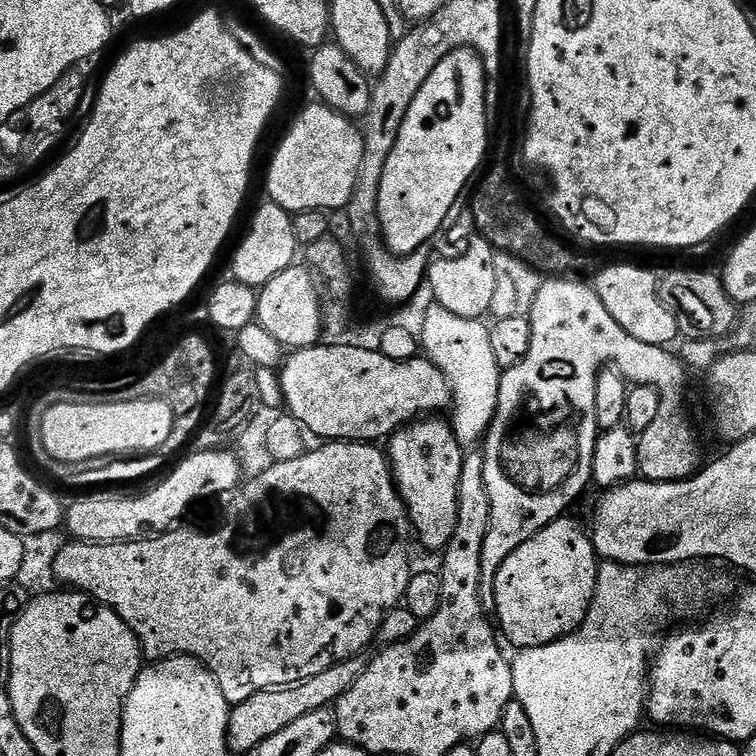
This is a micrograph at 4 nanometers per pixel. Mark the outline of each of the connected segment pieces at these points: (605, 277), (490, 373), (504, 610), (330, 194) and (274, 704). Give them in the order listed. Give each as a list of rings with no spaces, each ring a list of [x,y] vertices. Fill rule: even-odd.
[[[612,264],[597,274],[594,287],[610,318],[614,318],[614,322],[618,322],[618,326],[622,326],[626,334],[638,338],[638,342],[659,348],[677,343],[681,330],[674,314],[670,314],[670,310],[662,302],[657,273],[647,272],[636,264]]]
[[[433,303],[431,307],[425,310],[424,325],[418,328],[423,355],[431,360],[435,368],[442,370],[450,386],[450,420],[458,442],[462,446],[479,445],[487,437],[488,427],[496,417],[502,375],[498,362],[494,362],[494,349],[490,347],[489,325],[483,319],[458,318],[458,314],[438,303]]]
[[[569,518],[553,520],[538,534],[534,534],[502,566],[494,582],[494,611],[498,621],[499,631],[513,644],[513,649],[533,648],[554,642],[558,638],[568,636],[579,628],[580,623],[588,616],[588,607],[592,605],[592,596],[596,593],[596,574],[598,571],[598,557],[596,547],[592,544],[592,537],[584,532]]]
[[[315,102],[296,121],[292,124],[292,129],[284,136],[284,141],[276,148],[276,153],[272,156],[272,165],[268,168],[268,192],[270,195],[271,203],[282,206],[290,213],[305,212],[306,210],[344,210],[347,209],[348,204],[351,202],[352,195],[355,192],[357,181],[360,179],[360,171],[363,166],[364,158],[364,138],[361,129],[355,128],[353,121],[349,117],[343,116],[342,113],[334,111],[323,102]]]
[[[361,654],[351,656],[348,660],[343,660],[340,664],[330,666],[330,670],[322,670],[322,674],[314,674],[314,678],[306,678],[297,684],[288,684],[281,688],[268,688],[265,692],[255,692],[246,702],[235,705],[228,713],[228,735],[236,736],[256,736],[252,738],[263,738],[270,734],[278,734],[290,722],[302,718],[302,714],[310,714],[319,708],[326,708],[335,705],[337,700],[362,678],[366,670],[369,657]]]

